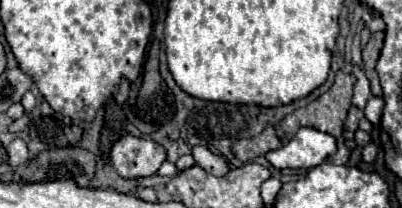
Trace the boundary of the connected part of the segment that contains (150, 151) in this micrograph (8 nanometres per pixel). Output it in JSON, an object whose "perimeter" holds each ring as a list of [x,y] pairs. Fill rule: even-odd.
{"perimeter":[[[130,134],[122,136],[110,150],[110,162],[122,178],[154,176],[164,160],[164,146],[156,144],[154,140],[142,140]]]}

